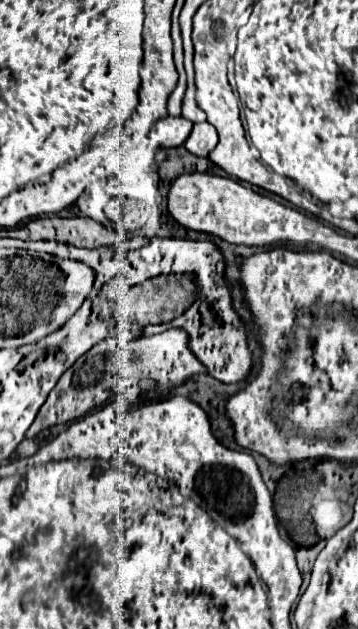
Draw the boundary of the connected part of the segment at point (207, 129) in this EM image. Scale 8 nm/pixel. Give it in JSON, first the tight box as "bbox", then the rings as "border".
{"bbox":[185,122,217,156],"border":[[[199,122],[193,126],[189,138],[185,140],[185,148],[195,156],[207,156],[217,142],[217,130],[209,122]]]}

